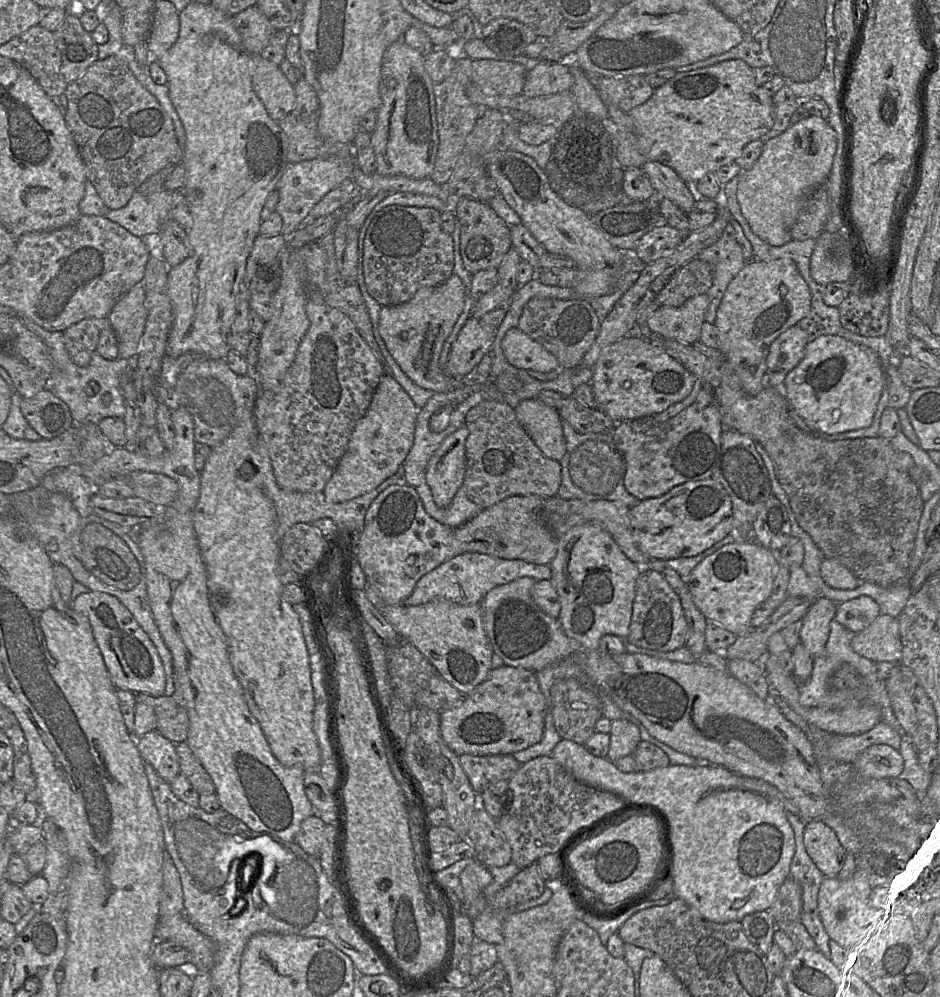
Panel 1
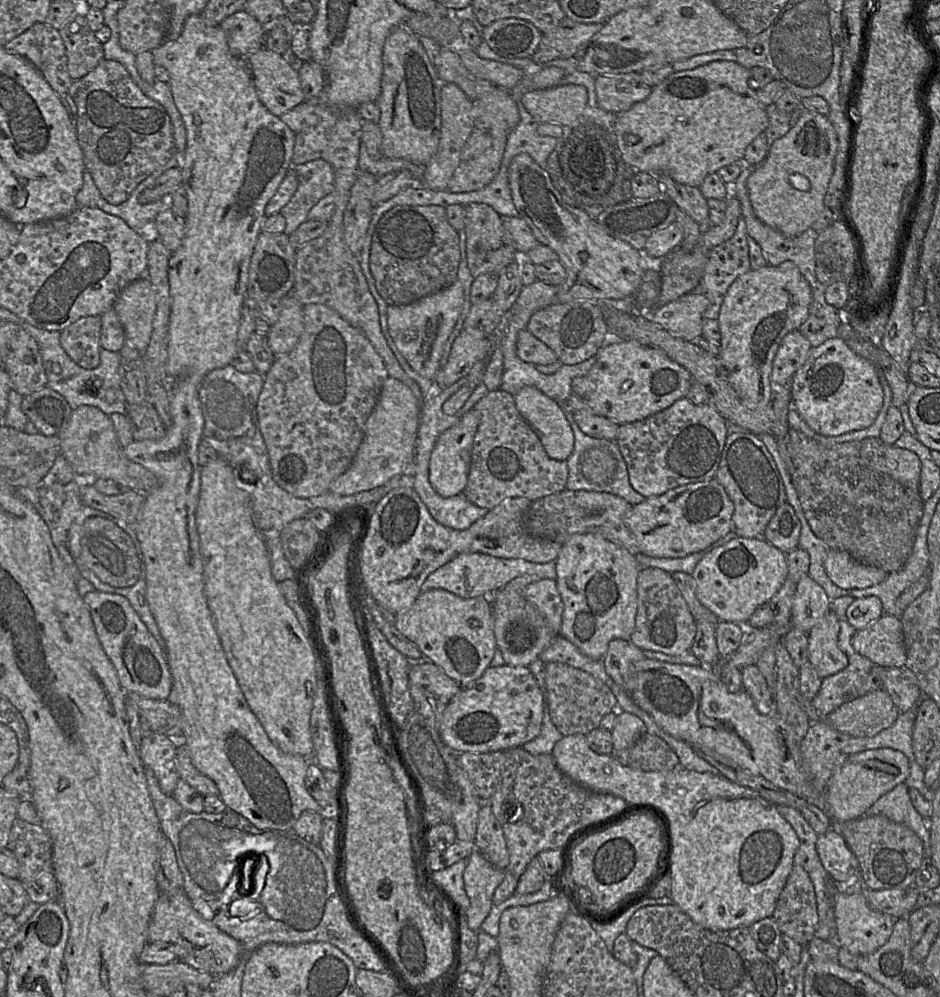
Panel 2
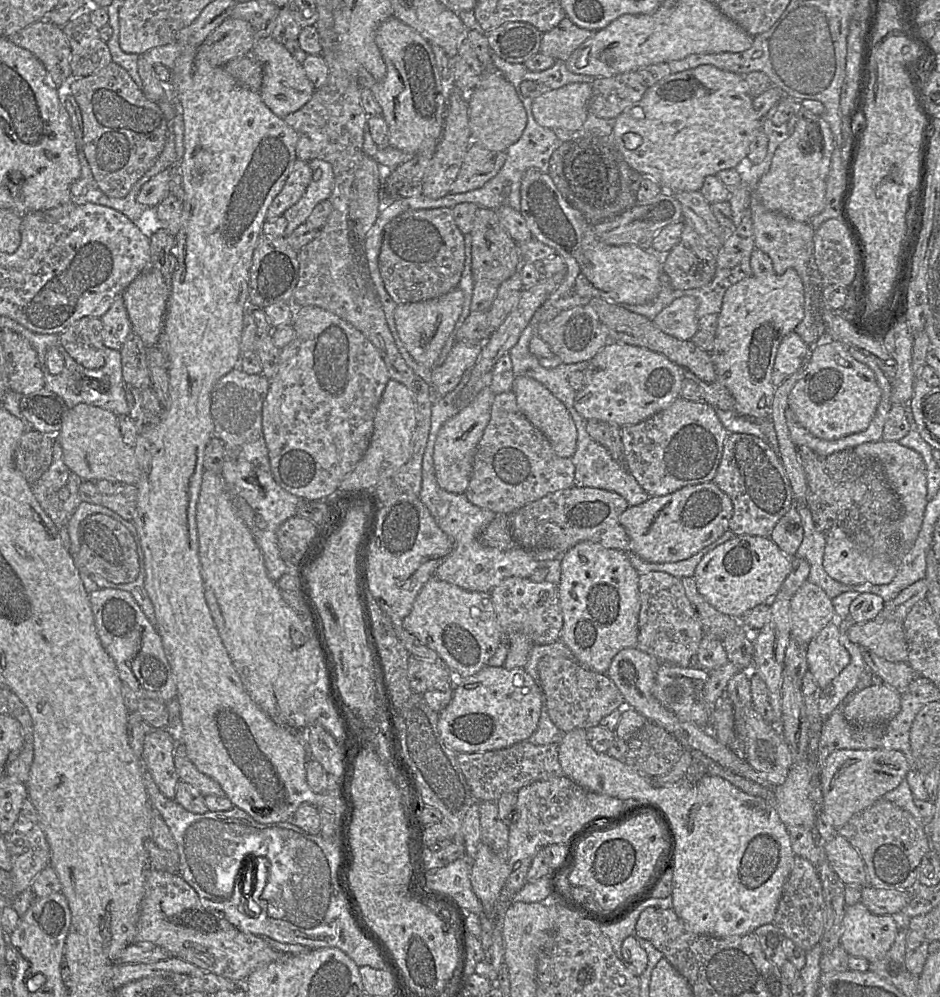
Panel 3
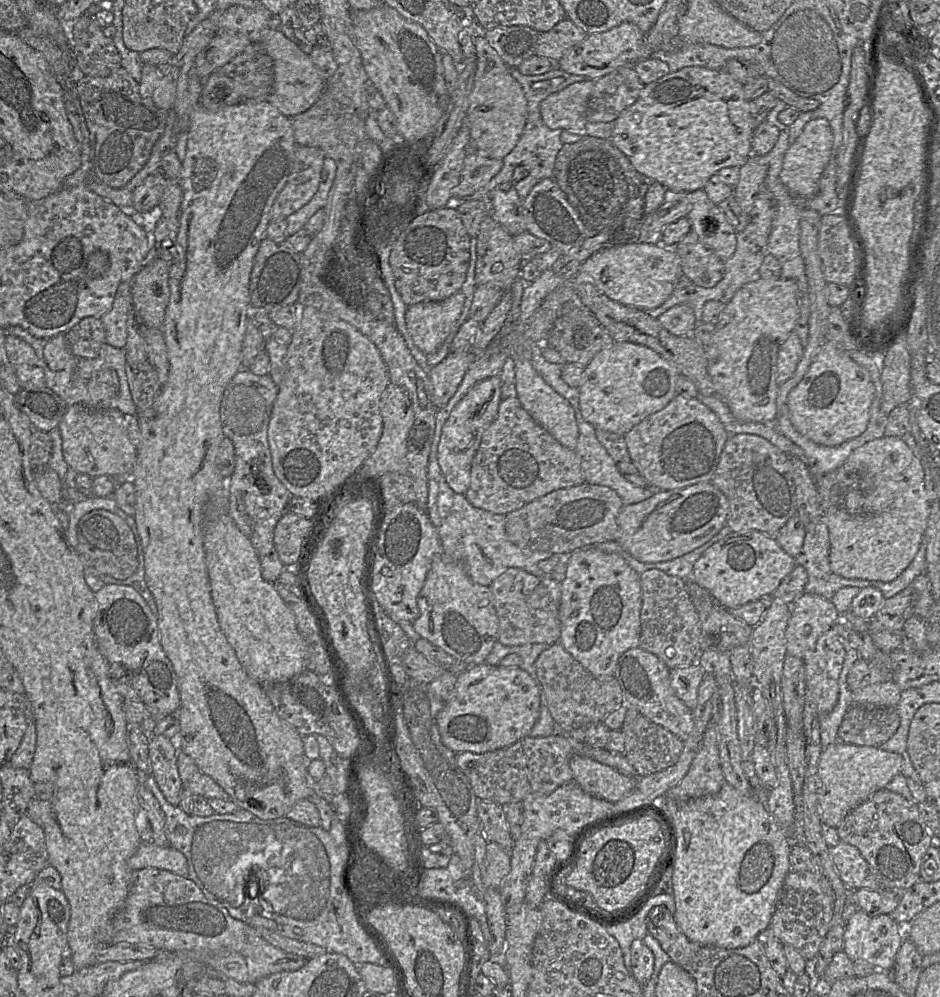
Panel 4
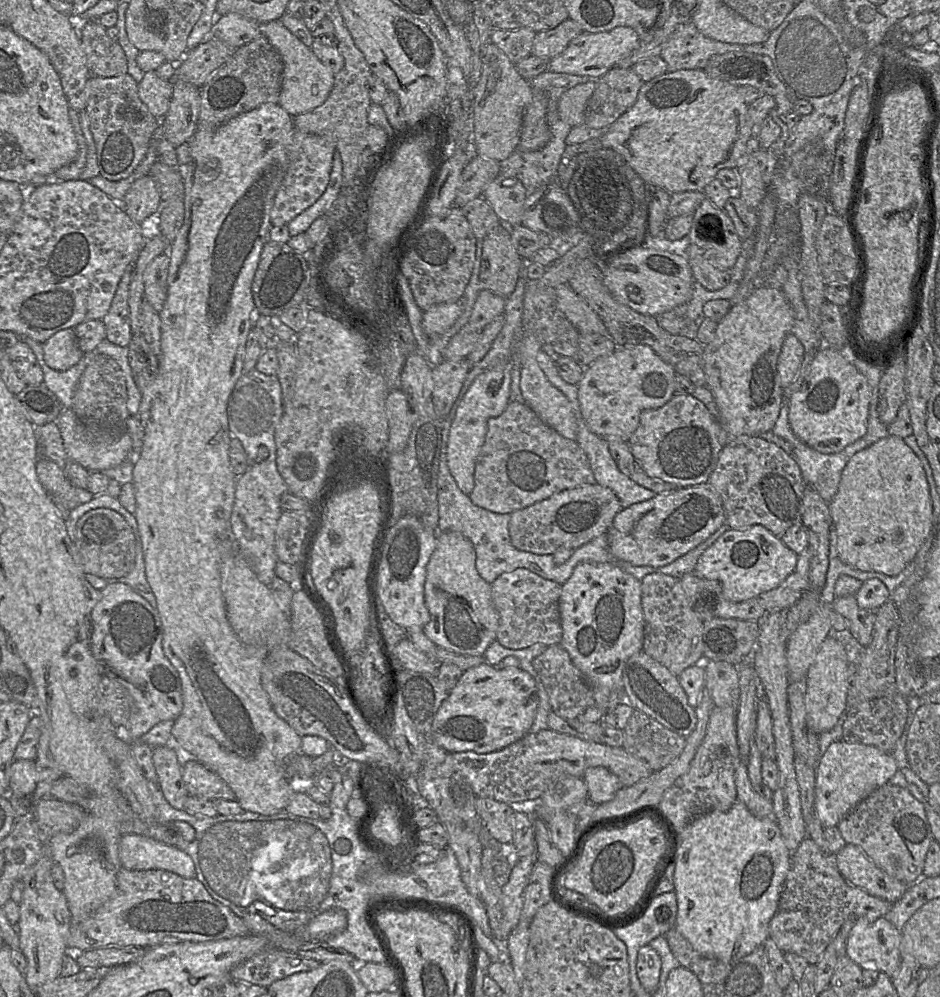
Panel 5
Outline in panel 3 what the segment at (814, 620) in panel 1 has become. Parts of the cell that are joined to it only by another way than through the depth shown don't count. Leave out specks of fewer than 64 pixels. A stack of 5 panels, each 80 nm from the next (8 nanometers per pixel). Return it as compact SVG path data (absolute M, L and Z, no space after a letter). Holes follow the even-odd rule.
M838 621L825 626L807 645L808 670L819 688L824 690L849 664L850 654L840 643Z

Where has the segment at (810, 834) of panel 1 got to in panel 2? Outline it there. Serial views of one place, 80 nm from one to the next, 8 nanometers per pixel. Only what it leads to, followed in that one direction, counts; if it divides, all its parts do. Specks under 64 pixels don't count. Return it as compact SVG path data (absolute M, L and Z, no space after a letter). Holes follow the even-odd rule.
M829 829L818 835L816 851L830 878L836 883L848 881L859 873L859 863L839 831Z

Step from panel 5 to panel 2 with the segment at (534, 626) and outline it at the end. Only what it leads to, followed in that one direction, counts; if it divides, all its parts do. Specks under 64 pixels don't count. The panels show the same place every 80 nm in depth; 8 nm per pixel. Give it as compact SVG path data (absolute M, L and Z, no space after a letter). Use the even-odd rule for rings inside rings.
M541 578L523 590L524 599L543 617L554 635L560 635L563 603L556 581Z

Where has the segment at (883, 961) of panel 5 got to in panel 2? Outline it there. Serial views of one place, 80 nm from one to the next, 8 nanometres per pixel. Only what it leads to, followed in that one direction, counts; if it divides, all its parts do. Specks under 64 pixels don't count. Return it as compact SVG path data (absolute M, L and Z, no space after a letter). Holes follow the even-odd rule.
M838 891L833 896L832 907L839 946L846 948L852 954L871 954L890 938L896 918L872 909L867 903L864 892L849 895Z

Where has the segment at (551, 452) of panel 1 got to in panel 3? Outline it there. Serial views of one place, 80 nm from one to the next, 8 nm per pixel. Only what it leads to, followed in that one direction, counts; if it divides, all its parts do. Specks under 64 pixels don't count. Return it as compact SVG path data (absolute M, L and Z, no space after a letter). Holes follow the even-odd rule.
M526 376L515 377L512 391L520 411L546 436L555 454L562 458L571 458L576 450L577 430L565 405L540 382Z

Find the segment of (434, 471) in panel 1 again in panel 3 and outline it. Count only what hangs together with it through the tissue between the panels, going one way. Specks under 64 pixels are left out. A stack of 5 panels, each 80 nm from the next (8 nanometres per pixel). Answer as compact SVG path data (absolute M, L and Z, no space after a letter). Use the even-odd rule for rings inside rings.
M484 387L469 405L441 427L434 446L433 460L437 483L445 491L465 493L471 478L478 443L491 417L494 397L495 394L490 387Z

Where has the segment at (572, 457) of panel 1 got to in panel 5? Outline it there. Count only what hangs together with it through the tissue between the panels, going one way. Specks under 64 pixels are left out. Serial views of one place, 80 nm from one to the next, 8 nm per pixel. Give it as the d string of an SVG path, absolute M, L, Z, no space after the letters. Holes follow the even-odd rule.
M582 414L575 415L576 442L588 458L596 483L611 489L622 508L653 498L655 492L636 484L618 469L609 452L607 441L588 428Z

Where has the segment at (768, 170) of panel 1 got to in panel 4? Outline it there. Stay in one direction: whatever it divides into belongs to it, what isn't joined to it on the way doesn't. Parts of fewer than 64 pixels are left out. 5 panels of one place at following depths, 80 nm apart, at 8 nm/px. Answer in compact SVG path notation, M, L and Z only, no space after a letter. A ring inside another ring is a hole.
M824 118L813 119L805 125L797 140L788 148L780 173L780 180L795 200L807 200L818 192L818 181L829 162L833 147L833 133Z

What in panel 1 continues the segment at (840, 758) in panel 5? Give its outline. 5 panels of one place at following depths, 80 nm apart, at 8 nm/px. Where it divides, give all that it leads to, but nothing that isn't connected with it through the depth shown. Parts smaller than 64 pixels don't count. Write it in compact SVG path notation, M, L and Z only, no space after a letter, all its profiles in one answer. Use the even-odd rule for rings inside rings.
M879 744L865 749L853 762L856 776L861 779L896 779L904 770L898 750Z

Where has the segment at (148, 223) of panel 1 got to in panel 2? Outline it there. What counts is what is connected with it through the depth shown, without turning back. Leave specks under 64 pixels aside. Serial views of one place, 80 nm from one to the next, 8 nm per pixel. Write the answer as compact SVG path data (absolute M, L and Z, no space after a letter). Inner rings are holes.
M177 149L175 153L173 152L172 156L165 164L137 184L124 202L118 205L112 205L100 197L95 208L100 209L107 214L121 218L132 230L137 233L138 229L144 224L153 222L159 212L171 208L171 194L164 195L161 199L148 204L141 204L138 201L138 197L143 190L152 186L155 183L156 178L165 170L174 167L179 167L180 169L182 168L181 156L179 156Z

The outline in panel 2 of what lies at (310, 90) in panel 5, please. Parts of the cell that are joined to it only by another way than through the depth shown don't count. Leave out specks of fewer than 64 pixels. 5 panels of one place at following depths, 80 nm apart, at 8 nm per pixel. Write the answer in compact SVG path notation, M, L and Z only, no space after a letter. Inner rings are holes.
M264 47L245 57L261 103L280 117L305 101L298 71L281 54Z

